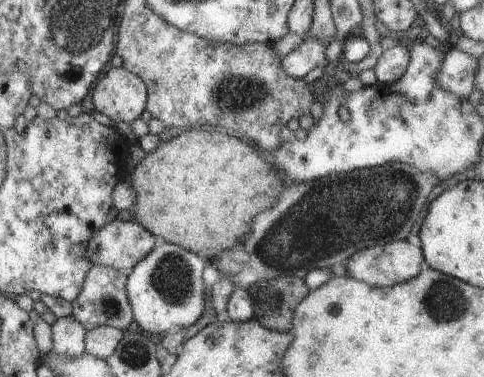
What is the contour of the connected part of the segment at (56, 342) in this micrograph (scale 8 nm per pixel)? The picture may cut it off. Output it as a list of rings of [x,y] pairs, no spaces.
[[[72,314],[63,318],[51,318],[52,351],[59,356],[75,359],[86,353],[86,328]]]

